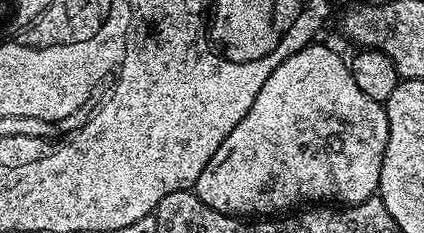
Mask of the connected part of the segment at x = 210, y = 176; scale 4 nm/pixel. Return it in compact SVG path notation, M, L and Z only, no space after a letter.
M319 45L301 48L289 56L289 60L273 68L273 76L269 76L261 92L257 92L257 100L253 100L253 108L245 112L245 120L241 120L241 124L225 136L221 148L213 152L209 164L205 164L205 172L201 172L193 187L195 195L209 204L209 208L232 216L271 216L304 204L355 206L366 198L376 197L385 144L389 140L387 111L384 103L369 100L369 96L357 88L346 57Z

